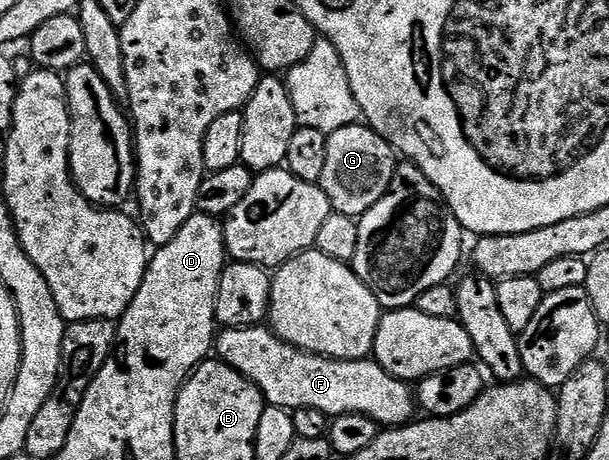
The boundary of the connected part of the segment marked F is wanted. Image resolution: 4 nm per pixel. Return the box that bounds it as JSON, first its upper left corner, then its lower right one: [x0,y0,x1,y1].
[214,324,418,427]

